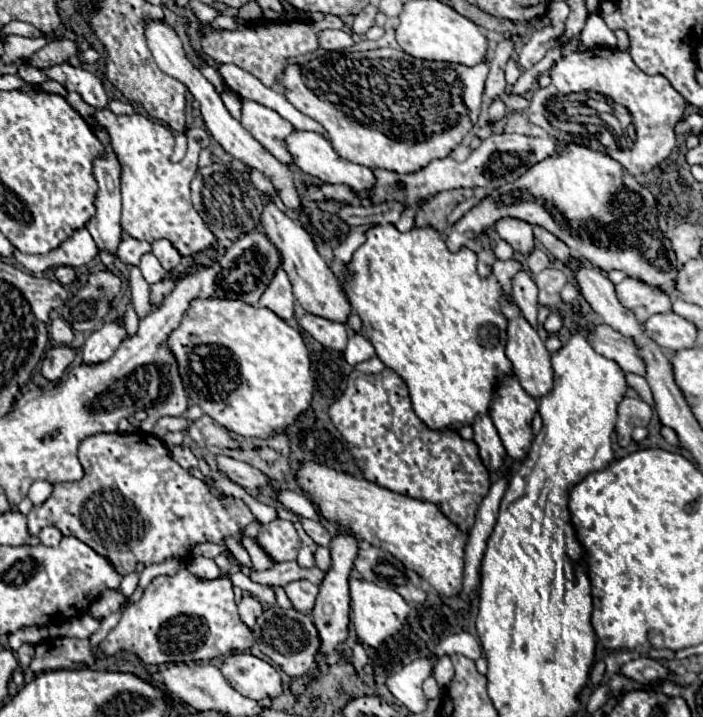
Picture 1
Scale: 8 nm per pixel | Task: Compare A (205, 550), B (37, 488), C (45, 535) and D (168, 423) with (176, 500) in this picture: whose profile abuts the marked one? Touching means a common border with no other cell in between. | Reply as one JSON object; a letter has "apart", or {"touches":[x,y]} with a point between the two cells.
{"A":{"touches":[201,543]},"B":{"touches":[46,498]},"C":{"touches":[53,526]},"D":{"touches":[155,436]}}

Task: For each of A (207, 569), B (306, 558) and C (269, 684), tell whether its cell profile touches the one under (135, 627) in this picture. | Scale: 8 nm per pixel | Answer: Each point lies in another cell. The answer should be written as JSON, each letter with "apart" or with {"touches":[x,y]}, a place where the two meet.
{"A":{"touches":[202,576]},"B":"apart","C":{"touches":[233,653]}}

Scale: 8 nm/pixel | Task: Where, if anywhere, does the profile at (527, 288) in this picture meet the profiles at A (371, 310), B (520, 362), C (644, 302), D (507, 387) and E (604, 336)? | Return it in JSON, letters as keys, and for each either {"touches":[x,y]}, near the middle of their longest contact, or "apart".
{"A":{"touches":[511,282]},"B":{"touches":[523,316]},"C":"apart","D":"apart","E":"apart"}

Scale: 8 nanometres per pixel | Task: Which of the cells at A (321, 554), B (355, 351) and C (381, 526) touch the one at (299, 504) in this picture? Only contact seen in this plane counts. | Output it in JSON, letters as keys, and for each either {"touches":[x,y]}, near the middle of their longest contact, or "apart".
{"A":"apart","B":"apart","C":{"touches":[315,506]}}

